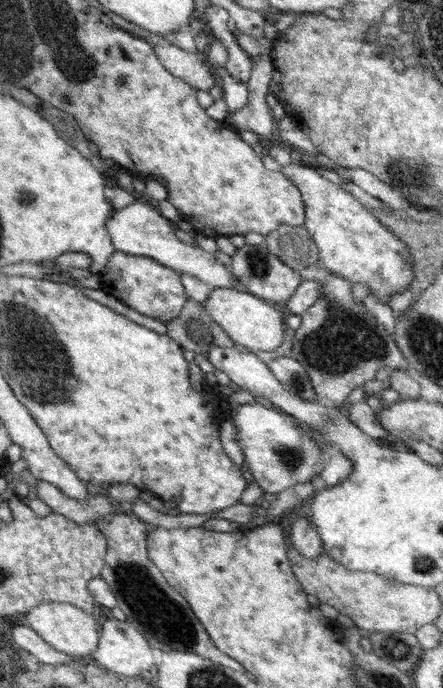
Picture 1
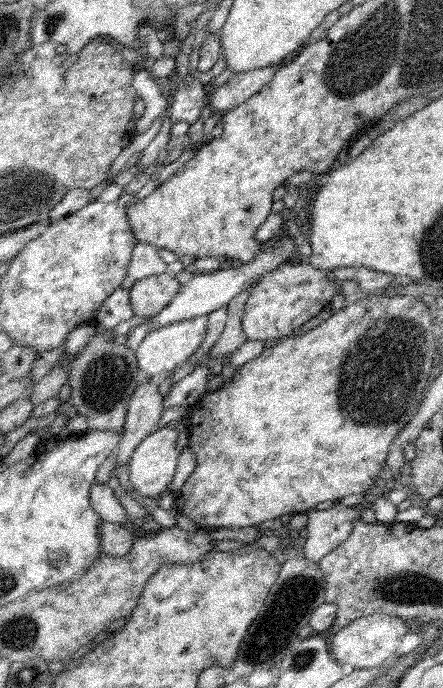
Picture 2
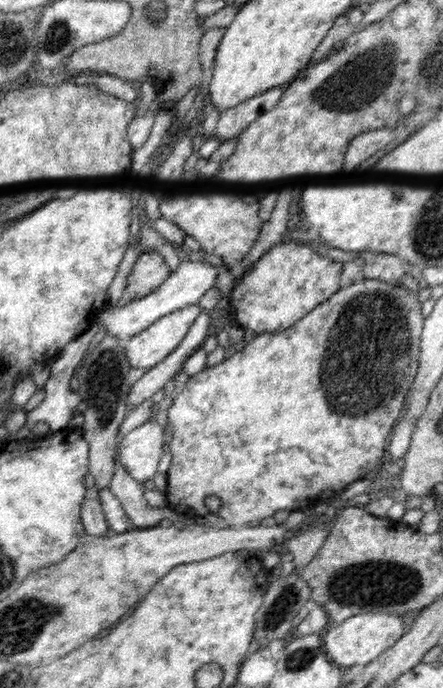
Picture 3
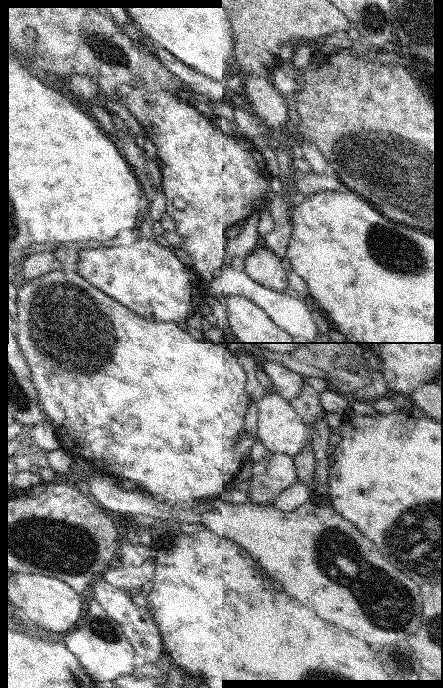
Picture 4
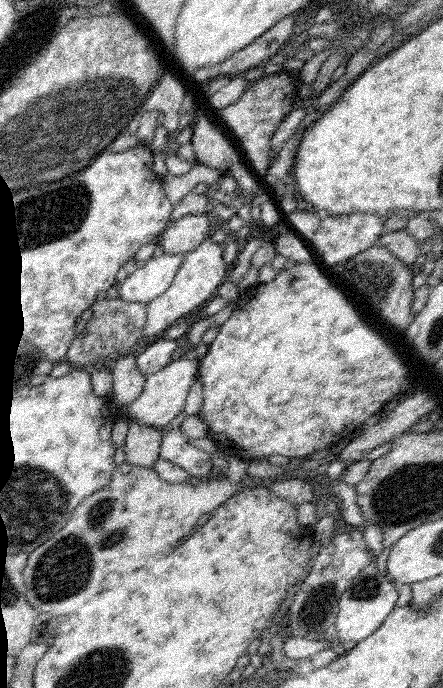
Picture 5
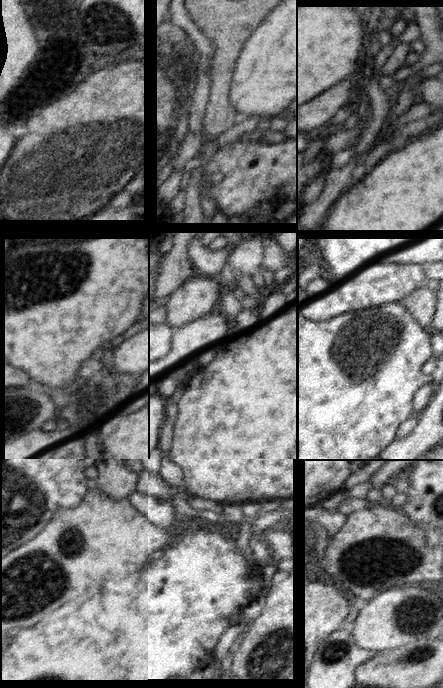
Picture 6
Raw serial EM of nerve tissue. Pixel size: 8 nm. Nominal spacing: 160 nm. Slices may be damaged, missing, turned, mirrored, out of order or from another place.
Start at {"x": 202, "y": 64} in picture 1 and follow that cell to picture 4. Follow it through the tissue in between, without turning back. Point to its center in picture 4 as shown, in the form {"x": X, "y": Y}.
{"x": 215, "y": 93}

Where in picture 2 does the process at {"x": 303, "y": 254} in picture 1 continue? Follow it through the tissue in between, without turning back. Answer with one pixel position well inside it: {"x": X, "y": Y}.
{"x": 146, "y": 262}

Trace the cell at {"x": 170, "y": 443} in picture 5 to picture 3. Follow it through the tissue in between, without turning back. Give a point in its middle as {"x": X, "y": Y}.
{"x": 141, "y": 515}

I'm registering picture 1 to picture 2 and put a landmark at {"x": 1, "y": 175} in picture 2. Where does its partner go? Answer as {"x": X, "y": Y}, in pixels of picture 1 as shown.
{"x": 425, "y": 152}

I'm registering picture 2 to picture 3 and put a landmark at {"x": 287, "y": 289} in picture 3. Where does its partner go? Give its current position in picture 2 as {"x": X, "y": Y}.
{"x": 288, "y": 303}

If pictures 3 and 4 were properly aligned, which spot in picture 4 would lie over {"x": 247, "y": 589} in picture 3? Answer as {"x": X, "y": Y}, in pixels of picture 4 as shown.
{"x": 162, "y": 562}

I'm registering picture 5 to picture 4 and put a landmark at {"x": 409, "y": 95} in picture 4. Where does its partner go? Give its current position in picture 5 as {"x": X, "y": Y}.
{"x": 51, "y": 48}

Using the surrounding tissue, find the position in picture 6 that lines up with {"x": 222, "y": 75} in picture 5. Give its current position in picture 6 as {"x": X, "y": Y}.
{"x": 287, "y": 112}

